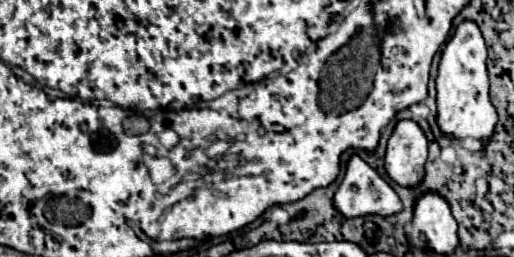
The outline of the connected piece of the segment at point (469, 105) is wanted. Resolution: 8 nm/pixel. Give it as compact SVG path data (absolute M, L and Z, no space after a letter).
M473 22L457 26L455 36L445 44L437 74L437 126L445 136L457 140L477 138L487 144L497 124L497 110L489 100L487 48L481 30Z

